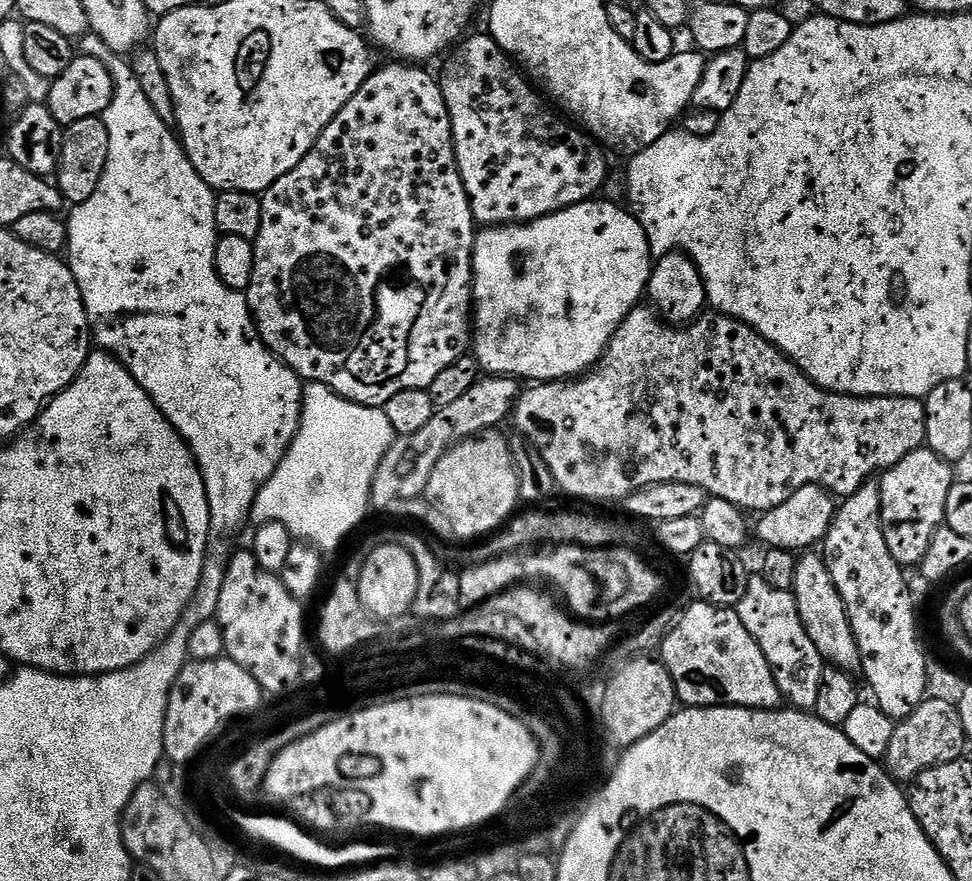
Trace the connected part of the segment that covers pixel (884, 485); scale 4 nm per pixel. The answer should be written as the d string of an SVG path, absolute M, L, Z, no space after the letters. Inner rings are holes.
M925 446L906 454L902 462L887 469L879 477L878 483L882 494L882 530L886 534L886 546L890 546L890 554L894 554L900 565L919 565L926 550L933 547L932 539L944 524L946 498L950 498L950 490L954 483L952 468L953 465L949 461L934 454L931 448Z

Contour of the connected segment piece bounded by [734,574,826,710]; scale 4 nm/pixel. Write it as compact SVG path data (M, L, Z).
M752 574L748 578L746 594L734 607L742 618L742 626L750 630L750 638L758 642L758 650L766 654L766 662L774 674L774 682L778 682L781 697L787 703L789 700L793 709L815 709L826 661L818 654L818 646L810 642L806 626L802 626L795 596L786 590L774 590L774 586L767 584L763 575Z

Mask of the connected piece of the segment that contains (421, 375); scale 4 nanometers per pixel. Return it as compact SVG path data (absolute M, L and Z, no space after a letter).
M400 66L373 71L363 86L344 101L343 108L324 127L316 145L290 174L278 178L262 194L262 226L254 241L254 274L246 293L248 308L256 324L256 333L270 352L295 370L301 381L313 380L337 392L341 401L361 404L373 410L383 409L394 394L402 390L428 389L456 360L470 348L470 317L474 312L472 298L472 248L476 244L478 225L456 169L452 150L452 123L444 96L435 75L423 72L420 66Z

